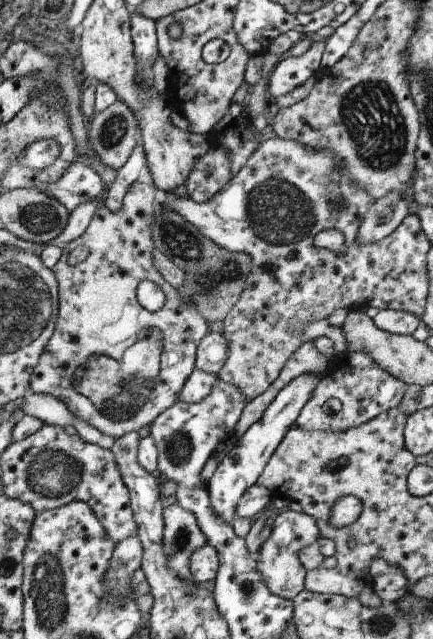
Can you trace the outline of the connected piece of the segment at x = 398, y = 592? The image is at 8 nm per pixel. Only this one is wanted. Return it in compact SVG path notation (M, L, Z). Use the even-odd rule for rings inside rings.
M377 558L369 564L369 574L373 580L373 589L383 602L395 603L409 593L404 571L390 566L384 559Z

